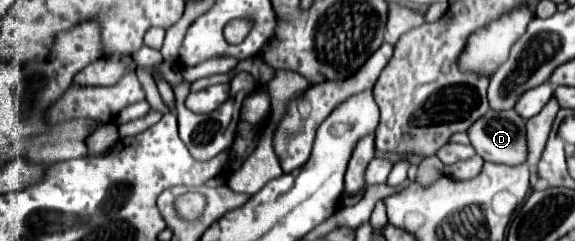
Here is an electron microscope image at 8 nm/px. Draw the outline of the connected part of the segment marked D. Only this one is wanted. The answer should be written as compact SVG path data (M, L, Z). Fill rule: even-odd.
M487 111L469 131L477 155L491 163L521 165L527 161L525 119L517 111Z

